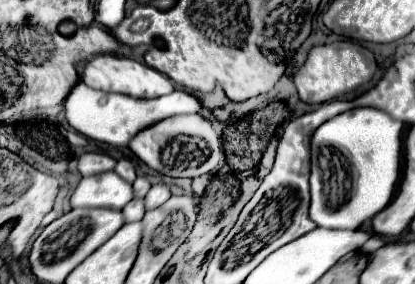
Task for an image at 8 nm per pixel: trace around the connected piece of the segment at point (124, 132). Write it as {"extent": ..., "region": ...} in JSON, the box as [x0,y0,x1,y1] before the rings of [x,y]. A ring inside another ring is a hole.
{"extent":[63,81,203,147],"region":[[[83,81],[73,85],[73,89],[63,101],[63,107],[65,107],[65,119],[73,129],[77,129],[81,135],[89,139],[109,143],[115,147],[125,147],[141,129],[153,125],[159,119],[183,113],[199,113],[203,109],[201,101],[185,91],[173,91],[171,95],[163,95],[157,99],[133,99],[129,95],[91,89]]]}

